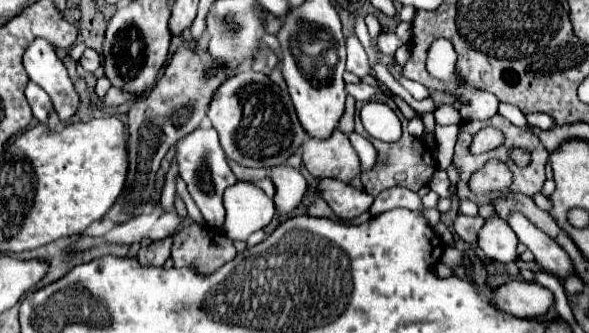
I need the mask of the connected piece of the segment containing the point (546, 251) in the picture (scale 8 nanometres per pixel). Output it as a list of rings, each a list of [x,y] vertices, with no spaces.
[[[509,213],[507,219],[509,227],[515,231],[517,239],[533,251],[535,261],[545,267],[547,271],[553,271],[561,279],[565,279],[569,273],[573,273],[573,263],[569,255],[541,229],[537,229],[523,213]]]

